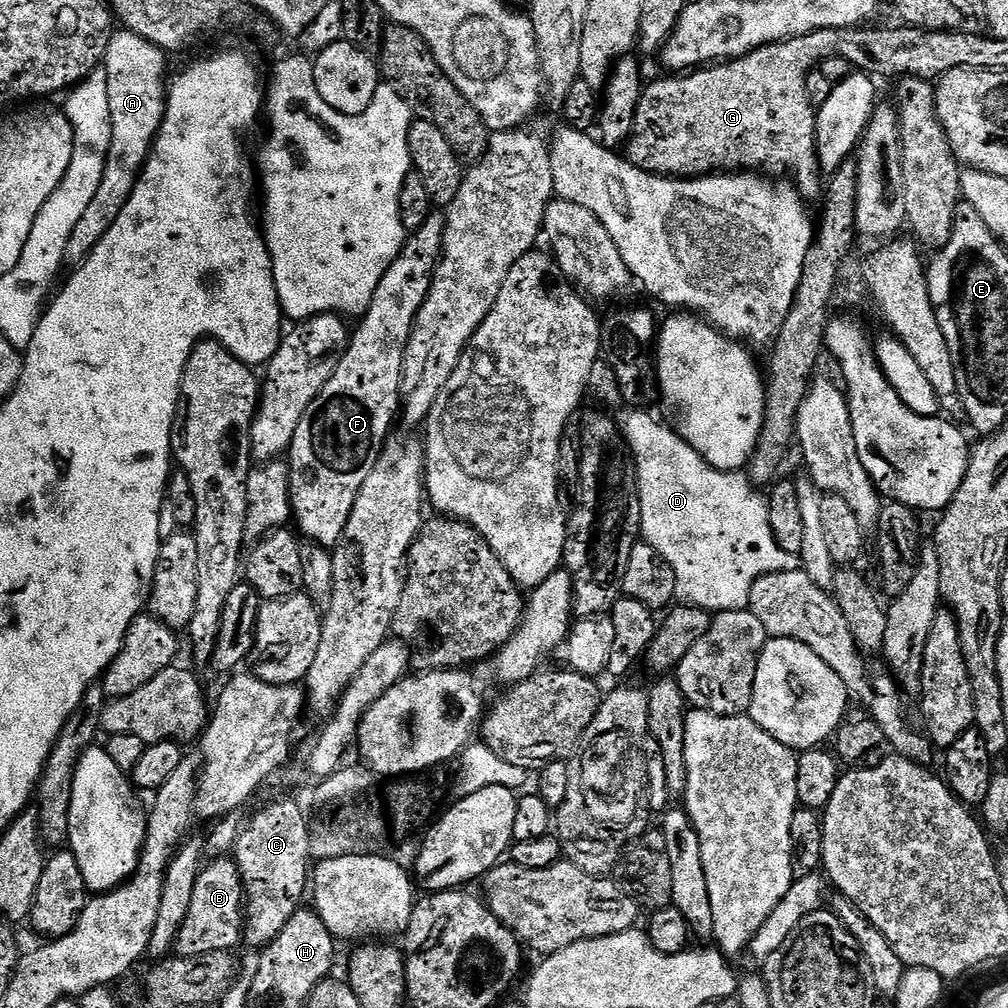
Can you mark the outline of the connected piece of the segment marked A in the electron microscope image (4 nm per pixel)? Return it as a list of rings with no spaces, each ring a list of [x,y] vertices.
[[[116,30],[108,37],[106,54],[102,61],[102,70],[106,74],[106,86],[108,87],[108,109],[110,110],[112,141],[106,154],[102,182],[98,182],[98,194],[94,194],[90,206],[86,206],[82,218],[78,218],[78,226],[74,226],[74,231],[71,232],[70,238],[66,242],[65,265],[79,266],[84,263],[85,258],[94,250],[94,246],[98,246],[98,242],[106,234],[106,230],[110,230],[110,226],[114,226],[114,218],[118,218],[122,206],[126,206],[126,202],[132,197],[136,179],[140,176],[140,170],[143,168],[144,163],[148,161],[148,153],[152,150],[152,144],[156,140],[160,123],[164,121],[164,109],[166,107],[164,59],[166,59],[166,53],[163,48],[146,42],[146,38],[142,38],[133,32]]]

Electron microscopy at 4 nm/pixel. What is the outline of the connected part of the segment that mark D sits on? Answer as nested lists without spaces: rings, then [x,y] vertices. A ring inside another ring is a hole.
[[[629,407],[626,412],[628,413],[624,417],[619,417],[618,427],[624,437],[624,443],[628,445],[628,451],[632,454],[632,463],[636,466],[635,490],[638,501],[638,532],[644,535],[641,536],[643,543],[654,546],[654,550],[658,550],[658,554],[662,554],[662,558],[666,558],[666,562],[670,562],[670,570],[674,570],[674,578],[676,579],[676,594],[683,603],[705,608],[713,614],[717,612],[742,612],[748,608],[750,590],[754,586],[754,582],[758,582],[758,578],[775,572],[801,571],[799,555],[787,553],[775,540],[774,530],[771,529],[770,524],[770,514],[768,513],[768,501],[763,495],[760,497],[756,493],[759,491],[743,471],[723,472],[717,468],[711,468],[702,458],[702,454],[698,454],[698,450],[694,450],[694,446],[687,444],[667,423],[661,422],[659,424],[651,416],[651,411],[641,410],[639,407]]]

